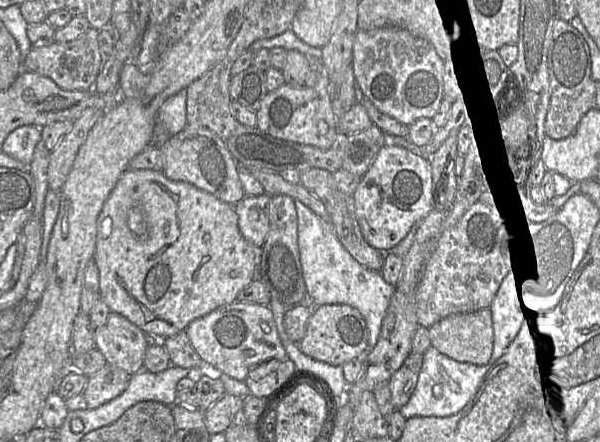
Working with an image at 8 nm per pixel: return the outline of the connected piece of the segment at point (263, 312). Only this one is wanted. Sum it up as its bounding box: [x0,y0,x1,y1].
[185,300,287,381]

